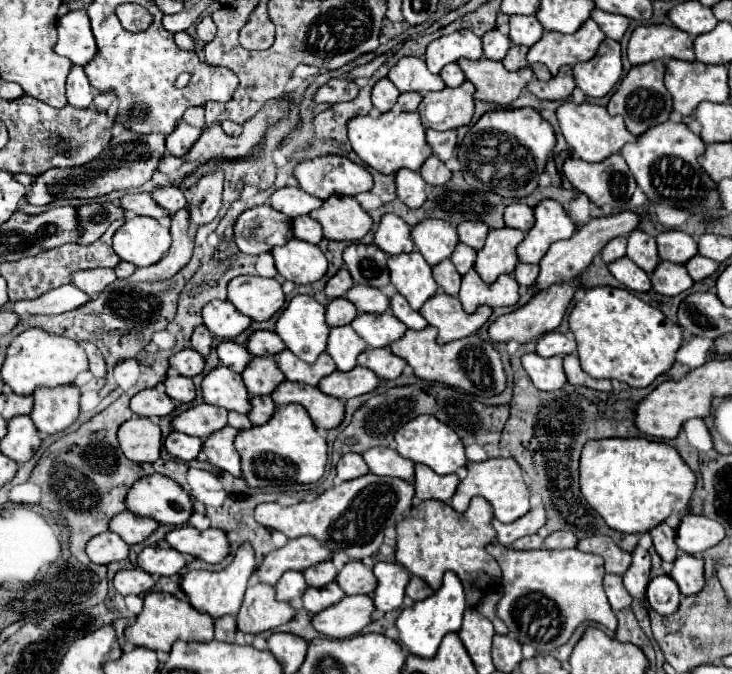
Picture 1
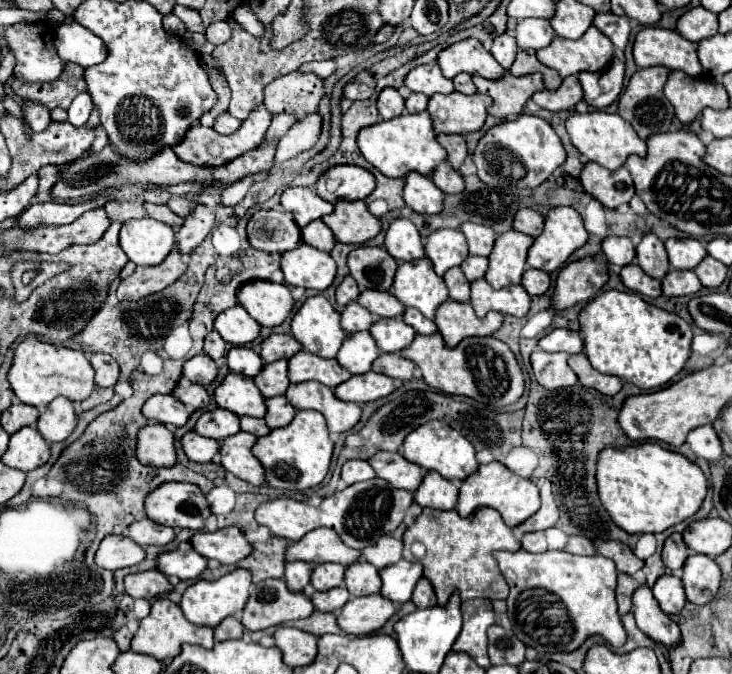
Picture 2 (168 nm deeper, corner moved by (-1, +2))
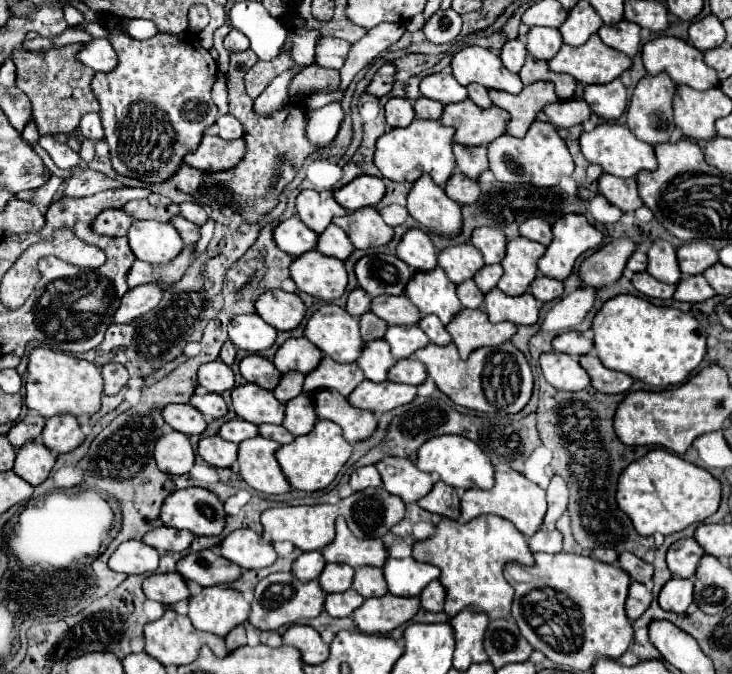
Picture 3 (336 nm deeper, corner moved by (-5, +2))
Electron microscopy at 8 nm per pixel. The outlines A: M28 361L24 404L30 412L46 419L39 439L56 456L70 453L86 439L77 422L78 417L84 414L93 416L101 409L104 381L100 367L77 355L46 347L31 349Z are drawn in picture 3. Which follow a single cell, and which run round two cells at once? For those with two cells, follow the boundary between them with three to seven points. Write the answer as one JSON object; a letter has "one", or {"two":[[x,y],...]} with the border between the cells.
{"A":{"two":[[77,417],[68,413],[60,413],[46,419]]}}

